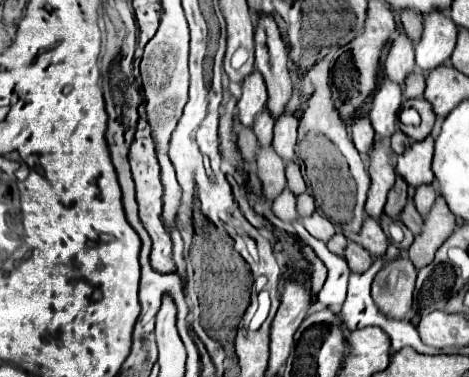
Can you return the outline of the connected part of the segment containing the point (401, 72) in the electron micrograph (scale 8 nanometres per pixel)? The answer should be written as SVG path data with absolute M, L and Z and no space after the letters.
M399 33L391 39L391 51L383 63L383 71L387 79L393 79L393 83L399 83L403 87L409 71L415 71L415 53L413 43L407 39L405 33Z

